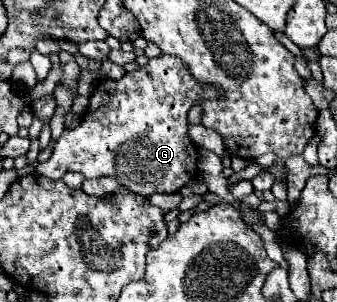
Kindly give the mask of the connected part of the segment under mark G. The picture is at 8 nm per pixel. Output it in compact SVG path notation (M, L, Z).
M160 54L148 60L146 66L134 72L126 72L120 80L100 80L94 94L90 96L88 114L84 114L78 128L68 130L58 138L52 148L52 156L46 162L40 162L36 172L50 180L60 180L66 172L80 172L84 178L110 176L116 178L124 188L142 196L150 196L154 192L178 192L198 174L198 150L188 138L186 114L190 106L202 102L204 96L212 98L216 96L216 90L212 90L212 86L200 86L190 76L182 60L168 54Z

